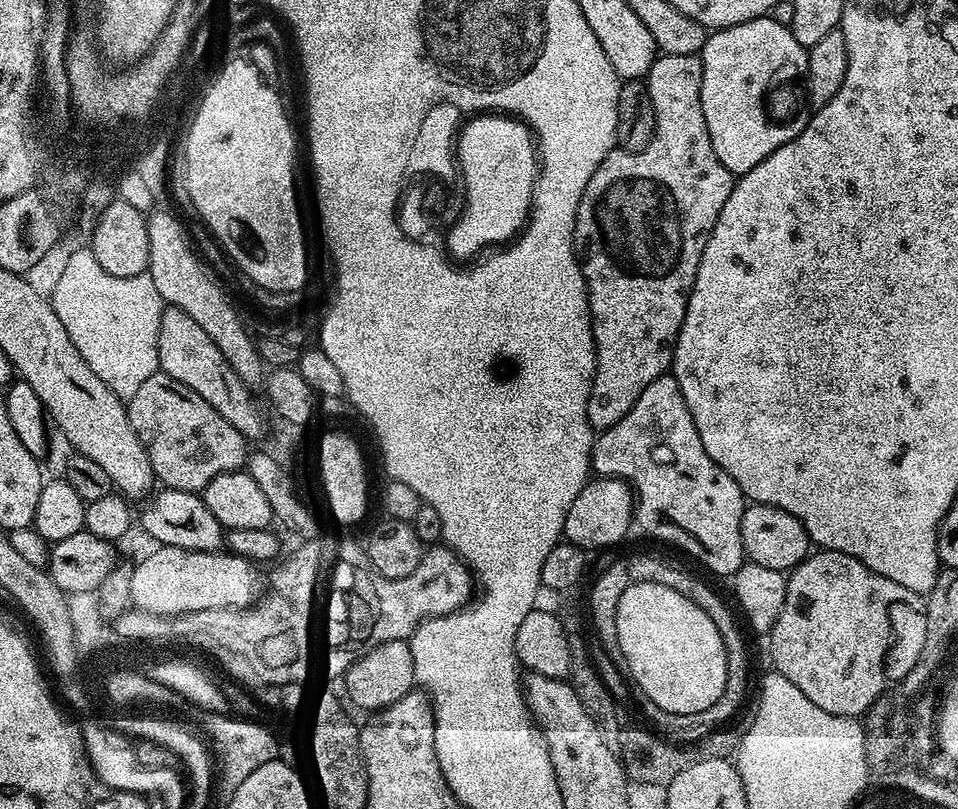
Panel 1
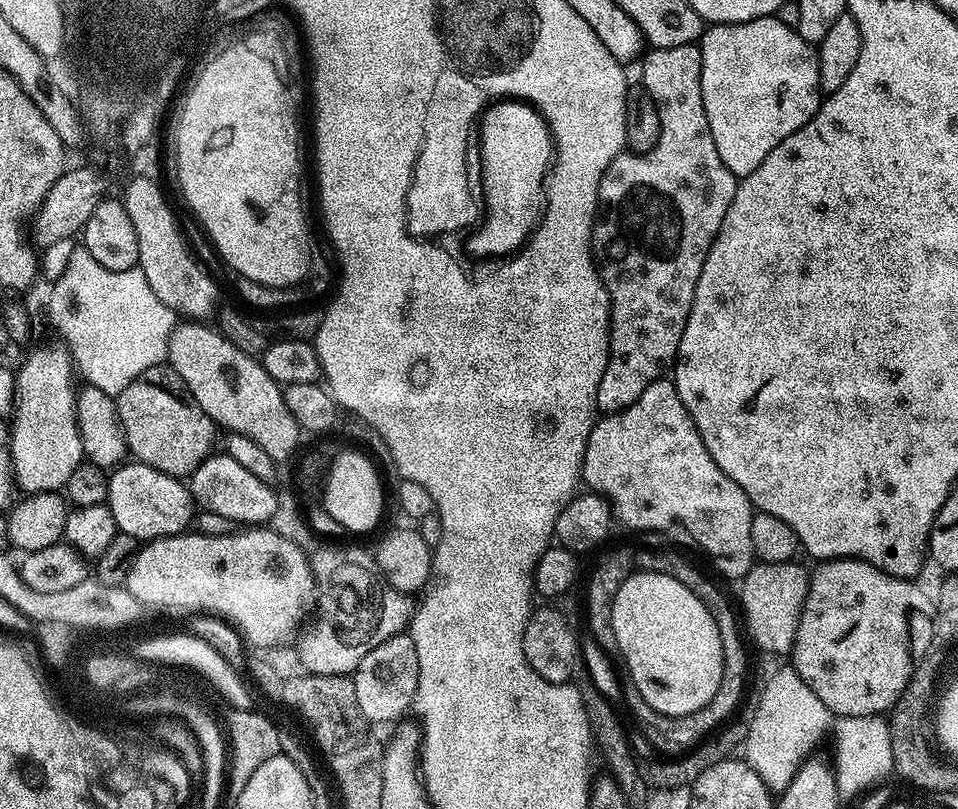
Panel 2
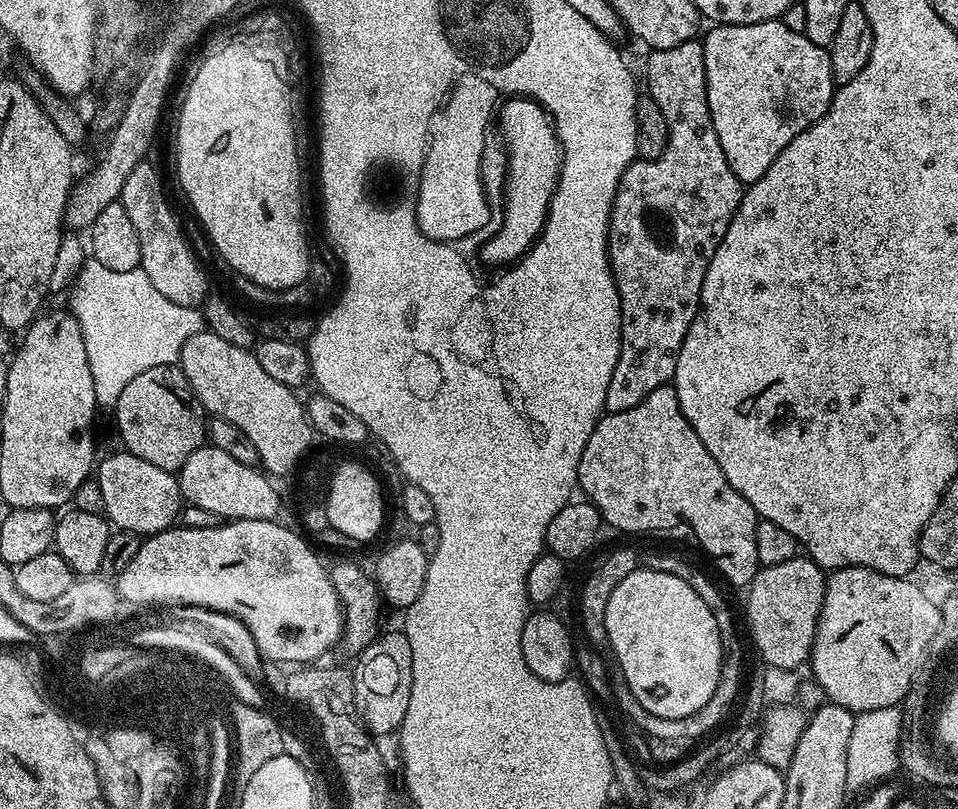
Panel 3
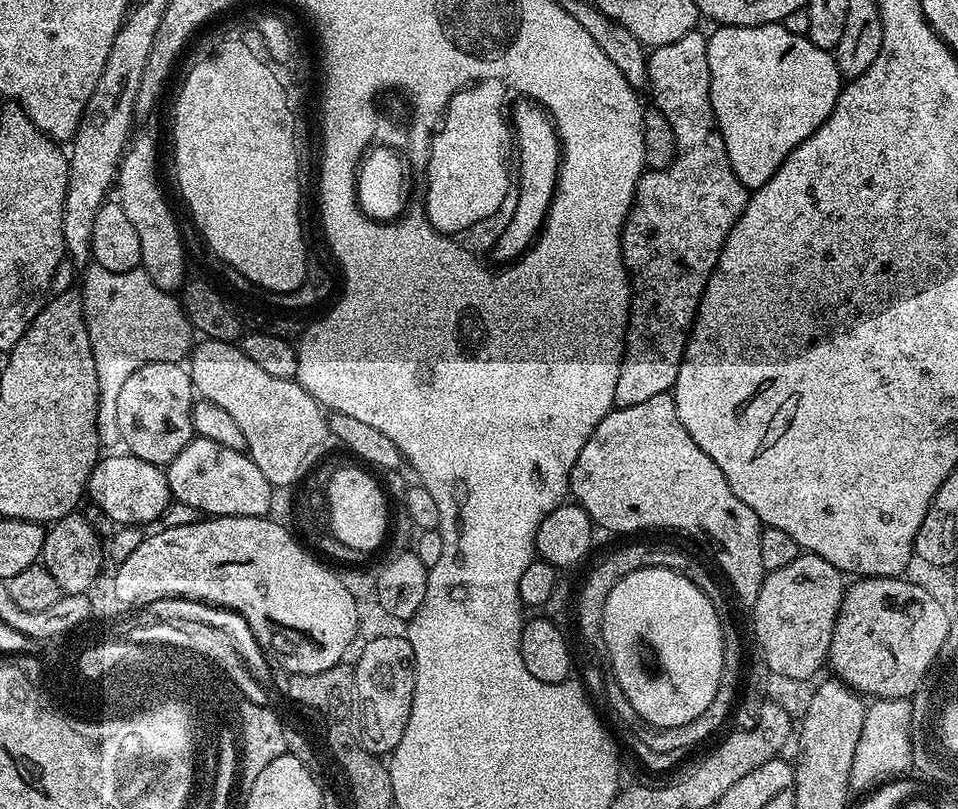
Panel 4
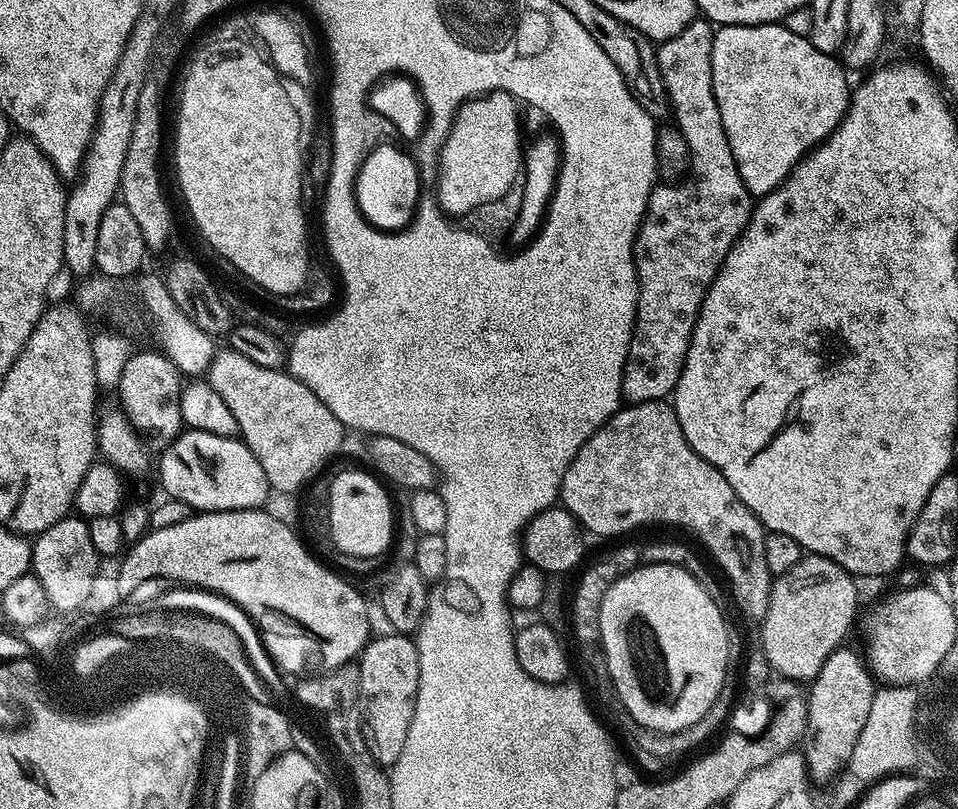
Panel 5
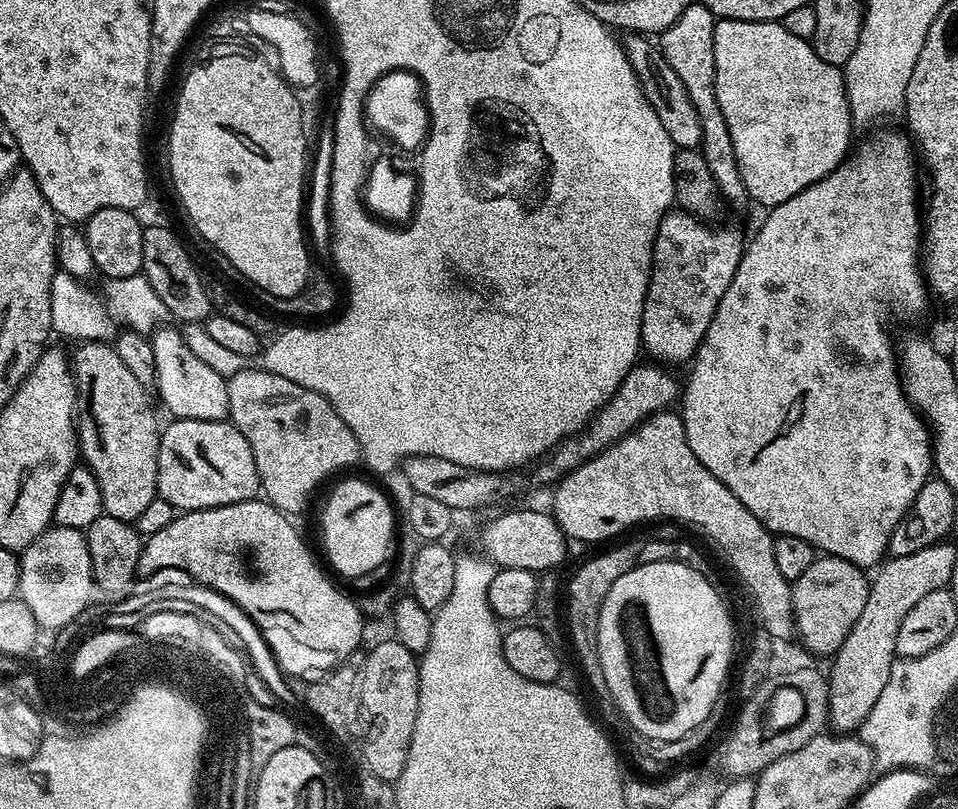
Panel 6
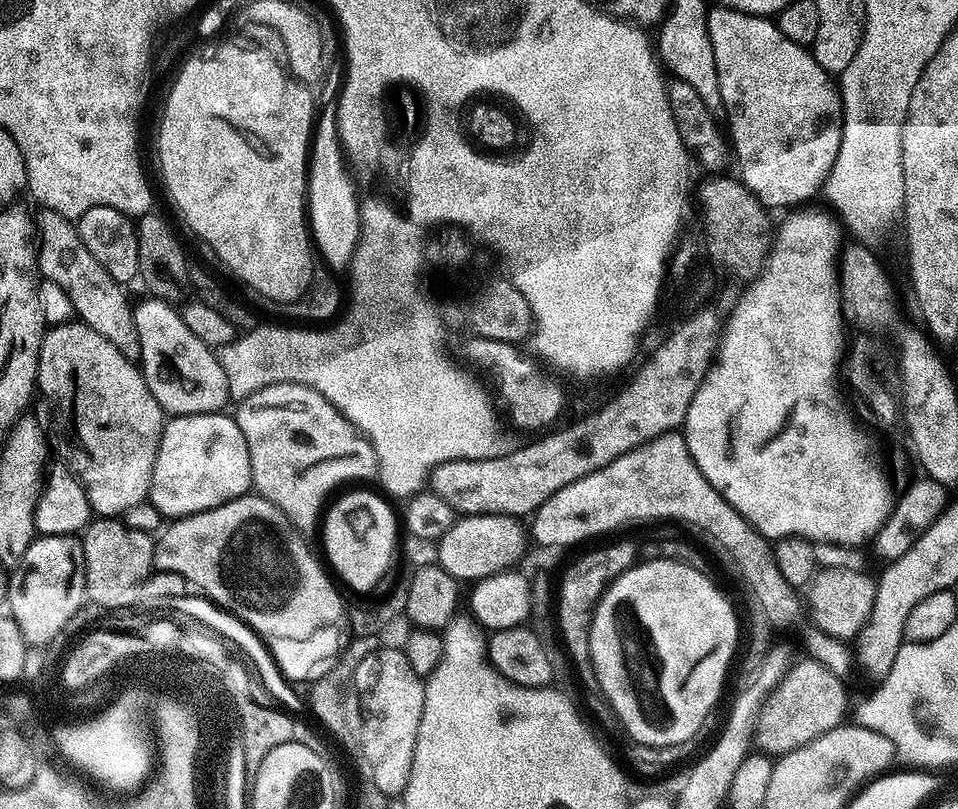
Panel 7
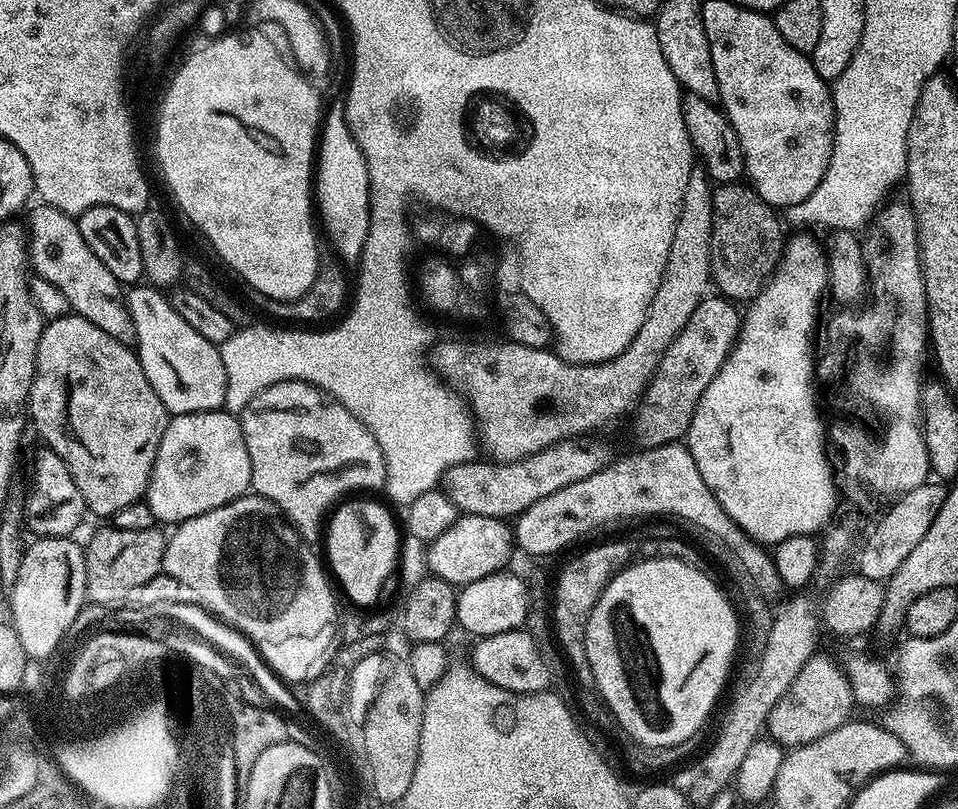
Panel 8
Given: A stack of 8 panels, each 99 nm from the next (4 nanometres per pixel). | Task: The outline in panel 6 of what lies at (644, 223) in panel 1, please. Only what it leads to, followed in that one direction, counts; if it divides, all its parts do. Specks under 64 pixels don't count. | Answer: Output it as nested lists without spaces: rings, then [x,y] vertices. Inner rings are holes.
[[[689,2],[686,10],[664,32],[659,33],[658,47],[660,53],[670,62],[670,67],[678,78],[682,78],[682,86],[686,86],[686,94],[700,115],[704,127],[702,151],[706,162],[712,167],[714,182],[720,187],[720,195],[734,207],[740,208],[749,203],[750,197],[742,182],[742,174],[738,170],[738,162],[734,158],[734,142],[730,142],[730,129],[726,127],[726,118],[722,118],[722,106],[718,106],[718,98],[714,90],[714,30],[718,17],[698,2]],[[670,210],[656,231],[652,247],[652,273],[648,279],[648,293],[640,319],[640,342],[643,351],[649,352],[652,355],[649,357],[661,365],[687,365],[695,357],[714,318],[714,310],[718,310],[718,302],[722,302],[722,294],[726,294],[726,286],[730,286],[734,270],[738,270],[738,262],[742,262],[746,236],[736,228],[712,228],[716,227],[689,212]]]

